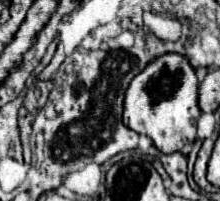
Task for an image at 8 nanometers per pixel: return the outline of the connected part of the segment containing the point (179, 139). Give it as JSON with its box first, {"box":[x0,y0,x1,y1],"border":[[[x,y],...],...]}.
{"box":[123,52,201,154],"border":[[[177,52],[157,56],[147,64],[143,72],[139,72],[131,80],[125,92],[123,124],[135,130],[137,134],[149,136],[163,154],[179,152],[187,142],[195,140],[197,120],[201,116],[197,90],[199,80],[195,76],[195,68],[191,68],[185,56],[179,56]]]}

